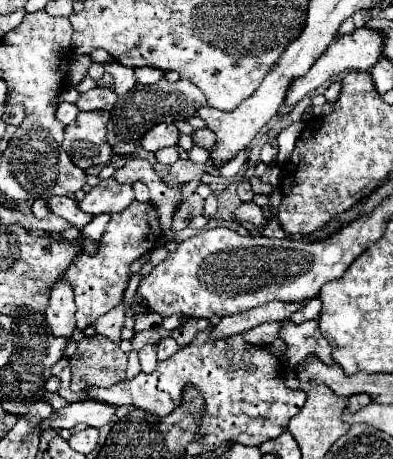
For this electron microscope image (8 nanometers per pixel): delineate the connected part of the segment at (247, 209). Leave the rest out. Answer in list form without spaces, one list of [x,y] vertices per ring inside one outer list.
[[[241,203],[241,207],[235,209],[235,219],[239,223],[247,221],[247,223],[255,225],[257,229],[261,229],[261,227],[265,227],[269,223],[269,219],[263,215],[263,209],[259,205],[255,205],[255,203]]]

